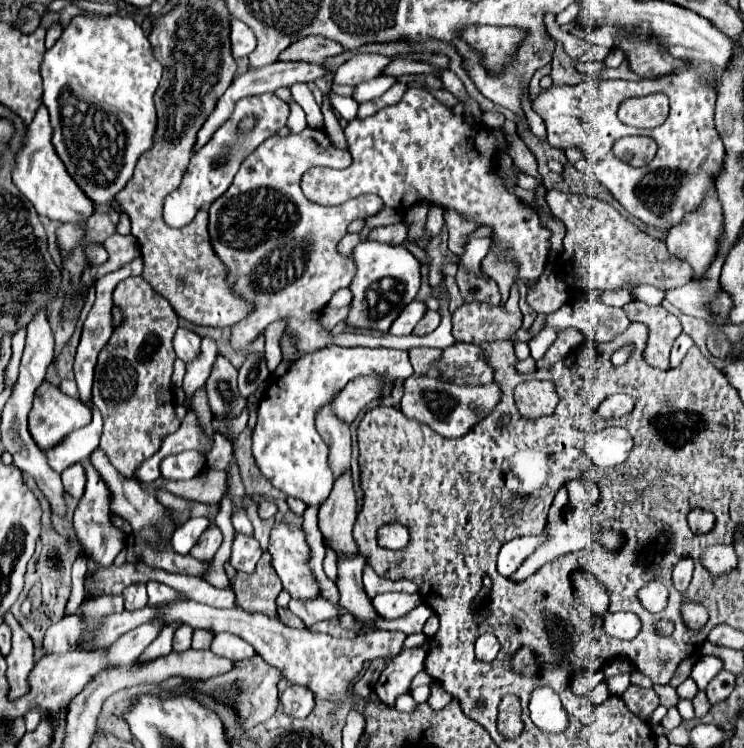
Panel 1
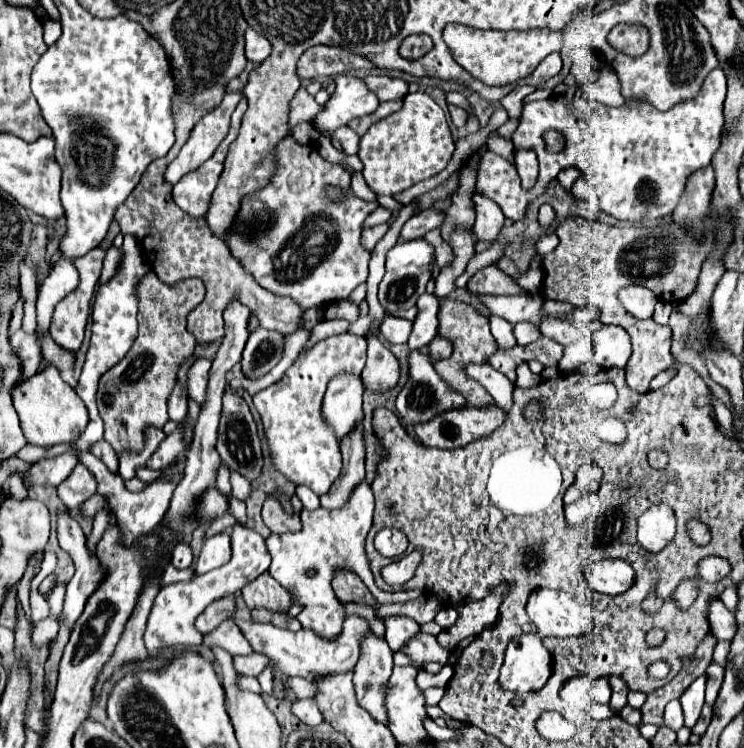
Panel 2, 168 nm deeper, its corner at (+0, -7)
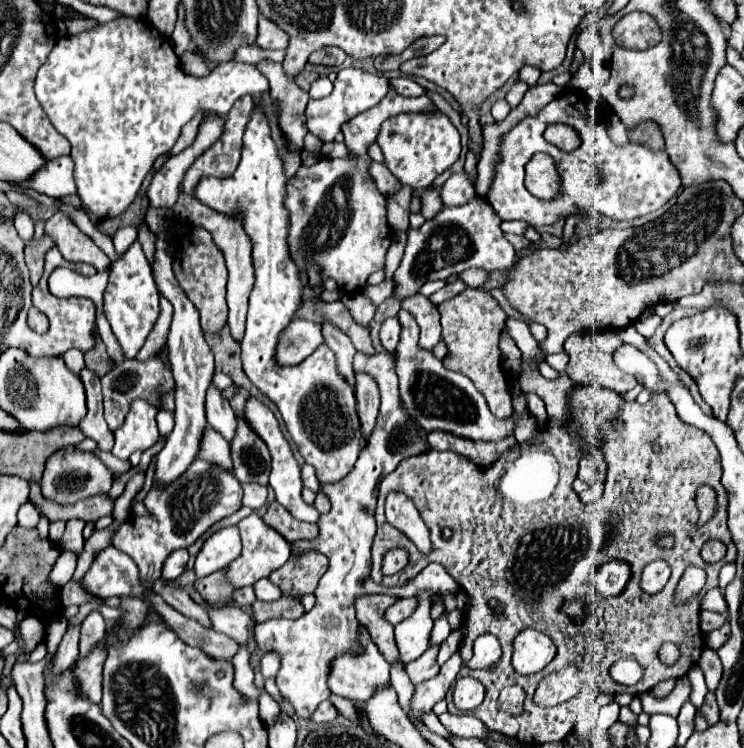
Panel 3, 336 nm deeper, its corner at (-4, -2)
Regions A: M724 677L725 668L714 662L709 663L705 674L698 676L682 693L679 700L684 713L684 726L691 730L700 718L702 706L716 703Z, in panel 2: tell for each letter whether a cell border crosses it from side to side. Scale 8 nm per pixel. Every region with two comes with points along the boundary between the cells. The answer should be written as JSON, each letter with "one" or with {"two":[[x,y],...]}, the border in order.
{"A":{"two":[[706,674],[704,687],[705,703]]}}

